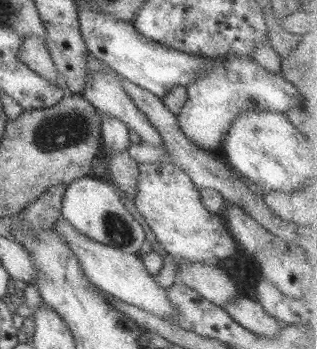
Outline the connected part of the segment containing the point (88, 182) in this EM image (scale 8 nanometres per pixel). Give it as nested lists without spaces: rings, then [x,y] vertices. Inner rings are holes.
[[[92,175],[72,180],[62,196],[60,216],[77,233],[106,246],[135,255],[144,242],[144,231],[125,209],[113,183],[103,181]]]

